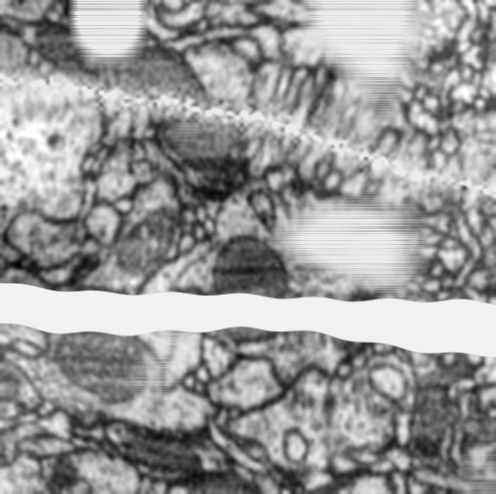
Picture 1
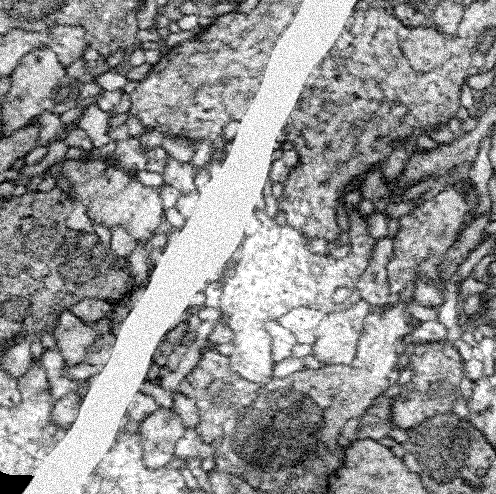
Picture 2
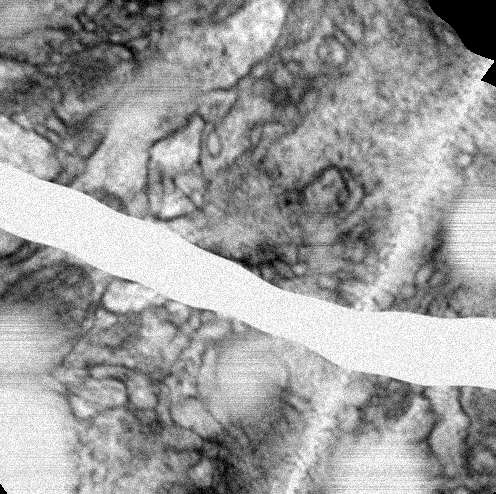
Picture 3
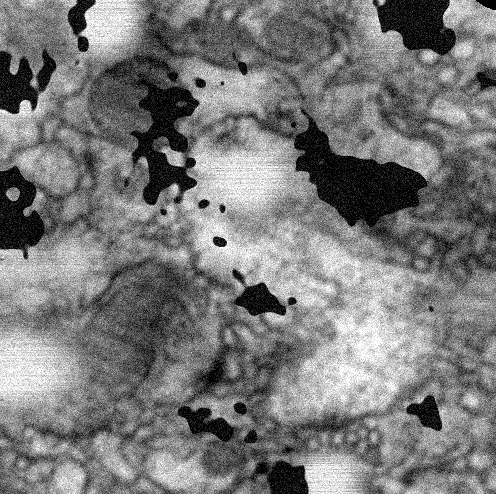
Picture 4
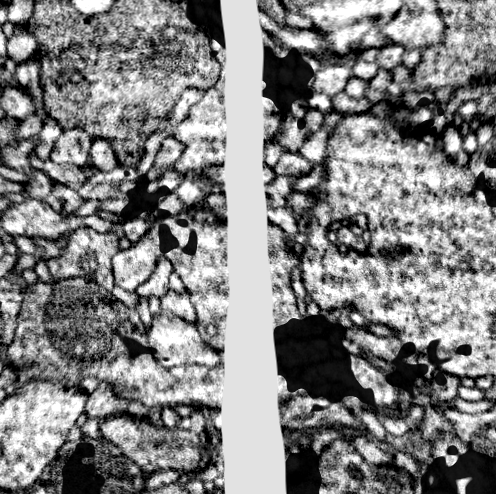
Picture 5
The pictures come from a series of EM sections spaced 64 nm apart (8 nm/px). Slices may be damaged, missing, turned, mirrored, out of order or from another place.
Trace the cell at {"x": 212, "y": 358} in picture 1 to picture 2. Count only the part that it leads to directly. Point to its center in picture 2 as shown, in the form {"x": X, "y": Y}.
{"x": 303, "y": 322}

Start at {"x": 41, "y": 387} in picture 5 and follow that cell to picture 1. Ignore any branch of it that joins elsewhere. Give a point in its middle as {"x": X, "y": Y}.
{"x": 94, "y": 492}

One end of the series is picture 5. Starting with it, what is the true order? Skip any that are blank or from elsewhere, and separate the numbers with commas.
5, 2, 3, 4, 1

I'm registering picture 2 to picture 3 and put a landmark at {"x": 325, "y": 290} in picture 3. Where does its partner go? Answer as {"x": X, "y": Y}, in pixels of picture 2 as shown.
{"x": 141, "y": 180}

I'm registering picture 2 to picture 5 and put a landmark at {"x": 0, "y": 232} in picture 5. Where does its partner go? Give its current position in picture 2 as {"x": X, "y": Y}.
{"x": 157, "y": 473}

